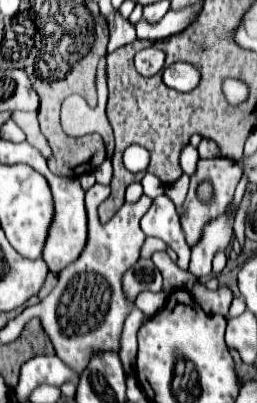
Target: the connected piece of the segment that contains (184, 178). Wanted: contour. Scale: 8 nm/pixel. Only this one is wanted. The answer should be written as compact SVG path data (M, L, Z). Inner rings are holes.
M181 174L173 184L165 186L165 196L169 196L169 200L179 208L183 204L183 200L185 200L187 186L189 186L189 176Z

